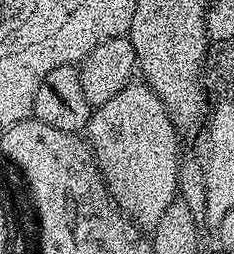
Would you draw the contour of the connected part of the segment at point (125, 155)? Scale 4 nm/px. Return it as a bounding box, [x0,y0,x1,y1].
[85,82,179,229]

